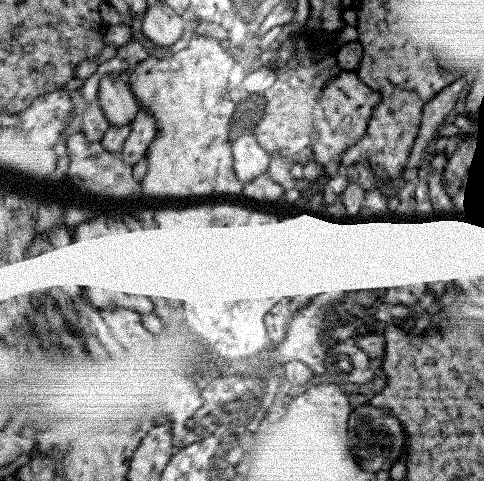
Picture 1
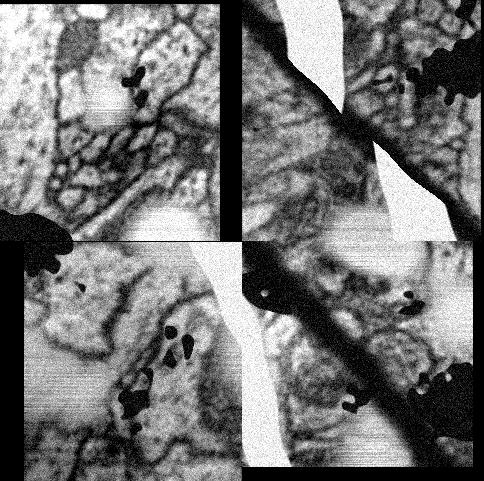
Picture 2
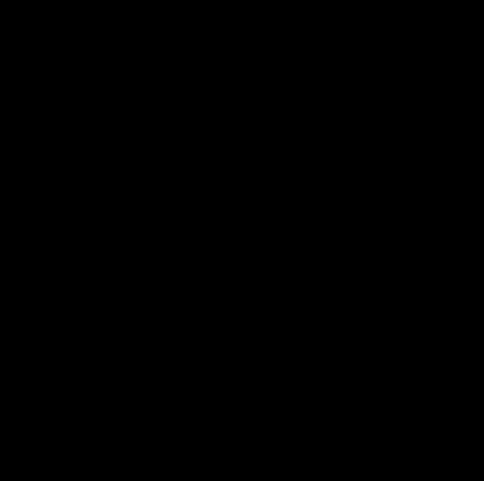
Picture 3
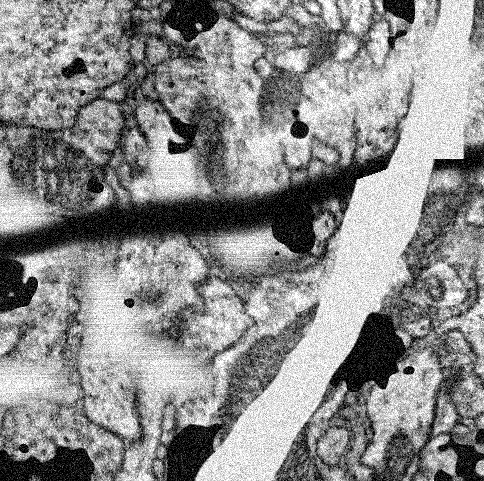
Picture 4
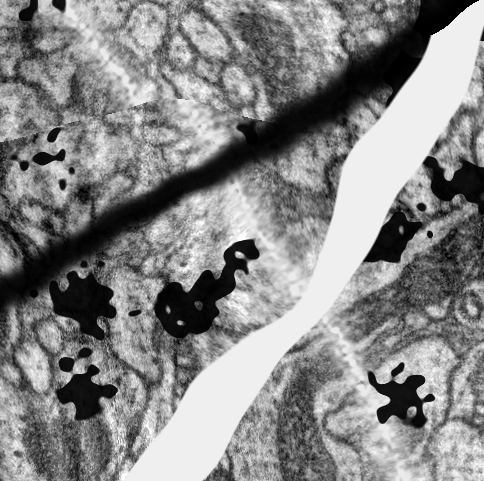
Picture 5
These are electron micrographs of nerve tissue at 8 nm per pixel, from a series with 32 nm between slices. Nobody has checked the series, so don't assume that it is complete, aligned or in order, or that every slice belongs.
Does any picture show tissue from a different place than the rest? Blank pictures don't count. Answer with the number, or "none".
none

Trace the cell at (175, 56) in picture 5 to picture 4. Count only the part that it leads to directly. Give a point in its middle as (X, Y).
(138, 154)

